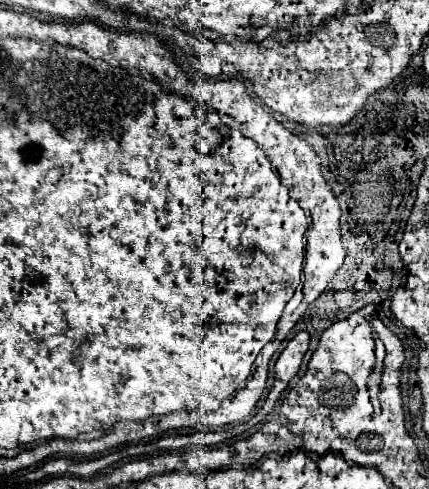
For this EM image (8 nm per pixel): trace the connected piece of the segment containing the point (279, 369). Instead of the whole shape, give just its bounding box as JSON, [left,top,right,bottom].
[276,332,310,384]

